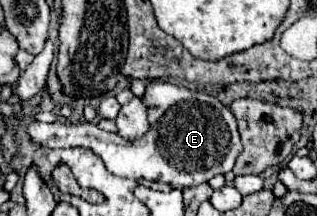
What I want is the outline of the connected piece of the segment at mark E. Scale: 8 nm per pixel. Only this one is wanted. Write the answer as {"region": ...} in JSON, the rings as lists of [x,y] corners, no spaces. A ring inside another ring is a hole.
{"region":[[[153,82],[147,86],[143,102],[147,108],[149,124],[155,126],[161,120],[161,146],[157,146],[159,134],[153,128],[139,140],[125,140],[119,138],[119,134],[99,130],[97,124],[93,122],[45,124],[35,120],[27,124],[27,134],[31,142],[45,148],[90,149],[97,156],[101,156],[107,170],[115,176],[133,178],[133,180],[157,180],[177,190],[209,182],[215,174],[225,174],[233,170],[235,160],[241,152],[237,122],[231,110],[223,106],[215,96],[201,92],[197,94],[191,92],[189,88],[173,86],[167,82]]]}

